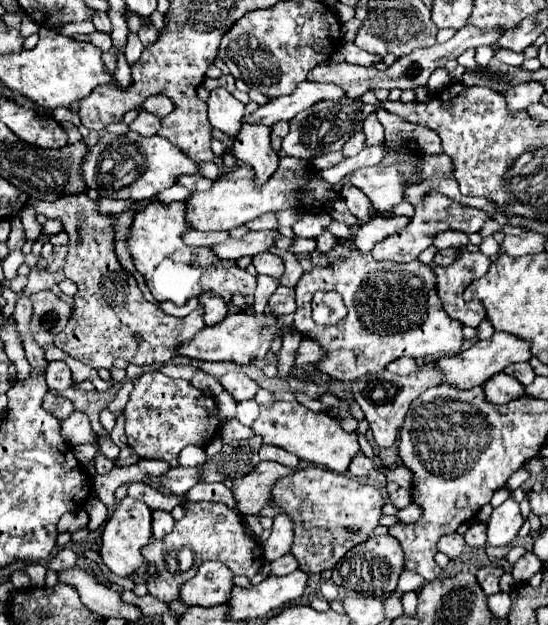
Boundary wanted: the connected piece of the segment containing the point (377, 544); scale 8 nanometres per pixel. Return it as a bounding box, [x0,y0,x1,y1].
[333,534,403,596]

